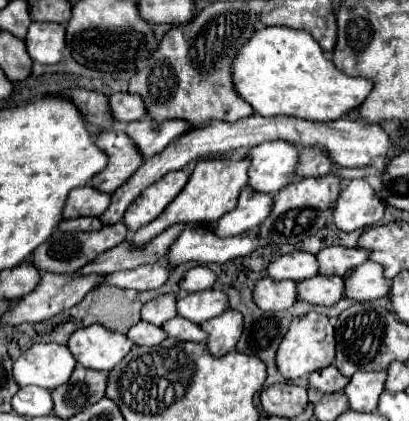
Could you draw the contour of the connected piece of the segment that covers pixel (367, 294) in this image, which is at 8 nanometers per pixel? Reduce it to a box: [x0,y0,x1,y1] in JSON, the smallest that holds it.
[344,261,390,301]

